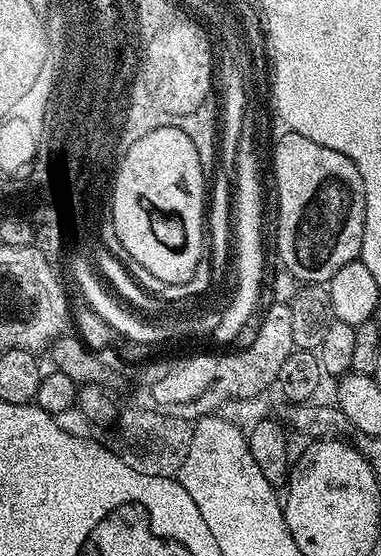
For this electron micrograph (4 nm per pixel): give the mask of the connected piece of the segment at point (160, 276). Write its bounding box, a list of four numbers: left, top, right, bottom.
[110,128,206,284]

